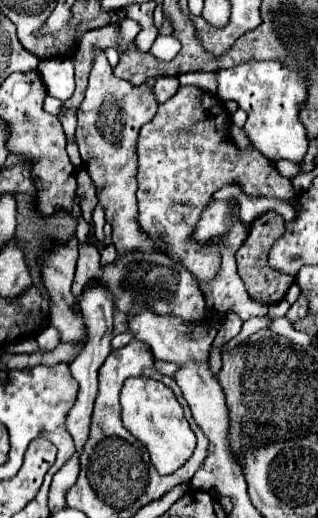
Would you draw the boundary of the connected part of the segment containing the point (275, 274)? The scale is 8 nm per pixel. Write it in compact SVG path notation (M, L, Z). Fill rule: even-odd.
M265 212L251 224L249 236L237 252L237 270L239 270L239 276L243 278L247 292L251 294L253 300L259 300L265 304L275 304L285 298L287 288L295 282L295 278L291 274L281 274L279 270L273 270L269 266L269 250L271 250L273 242L277 242L277 238L281 238L283 232L285 232L283 218L277 212Z

